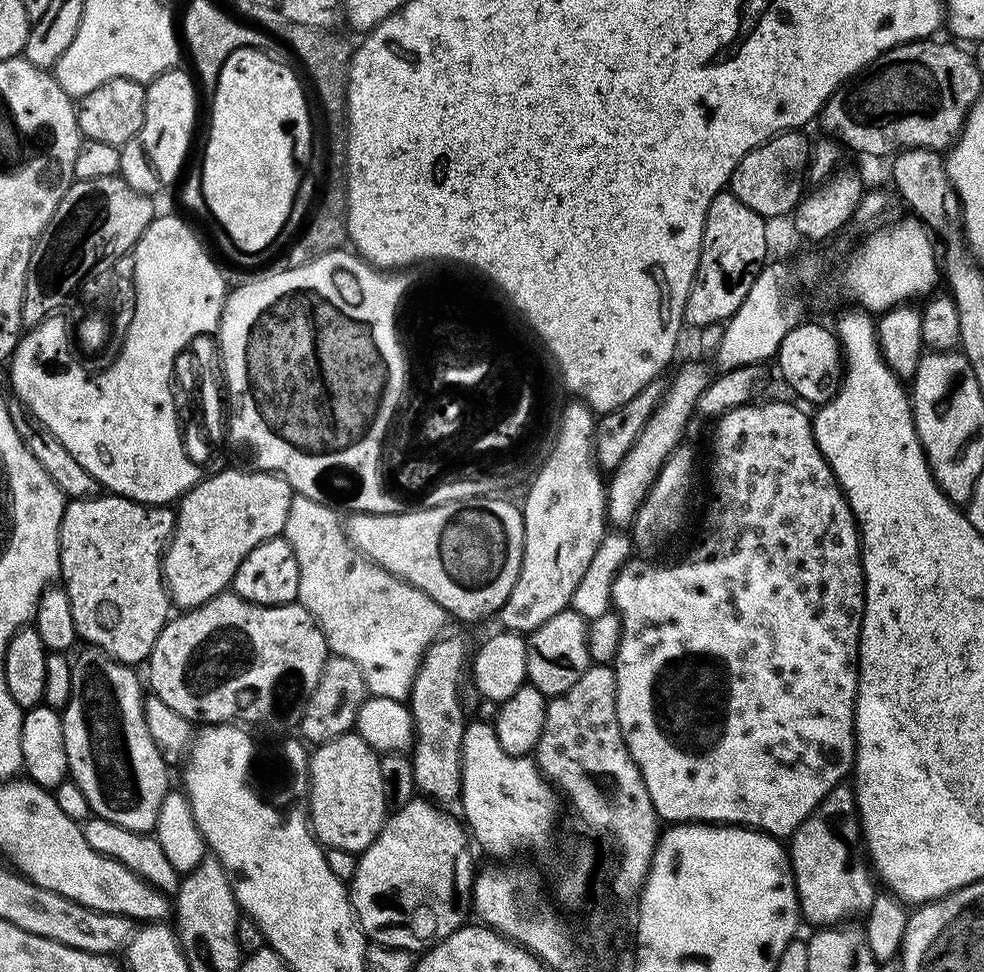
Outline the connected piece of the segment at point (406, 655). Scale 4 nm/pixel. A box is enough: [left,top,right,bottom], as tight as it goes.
[282,495,450,701]

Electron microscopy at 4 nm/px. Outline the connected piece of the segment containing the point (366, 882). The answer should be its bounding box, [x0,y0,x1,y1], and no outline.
[350,798,474,954]

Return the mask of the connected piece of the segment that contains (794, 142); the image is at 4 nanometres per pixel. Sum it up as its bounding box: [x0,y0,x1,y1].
[730,130,810,218]

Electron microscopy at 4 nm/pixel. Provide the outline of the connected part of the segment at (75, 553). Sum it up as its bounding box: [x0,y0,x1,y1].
[60,494,170,666]

